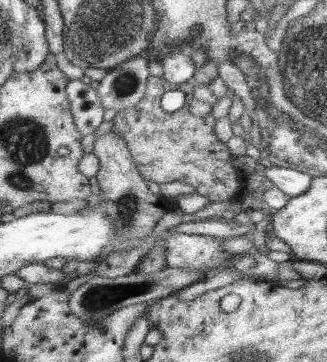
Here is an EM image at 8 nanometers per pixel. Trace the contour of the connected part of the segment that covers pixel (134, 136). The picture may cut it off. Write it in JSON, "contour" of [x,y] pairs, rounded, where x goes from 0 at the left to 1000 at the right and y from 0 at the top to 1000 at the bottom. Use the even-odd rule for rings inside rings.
{"contour":[[[462,210],[437,271],[413,293],[358,309],[343,356],[382,387],[419,467],[450,500],[483,508],[563,500],[581,506],[606,539],[645,558],[682,561],[731,544],[731,503],[752,481],[709,453],[694,401],[664,384],[654,367],[664,331],[642,315],[596,323],[578,309],[590,260],[584,227],[529,238],[498,213]],[[529,246],[560,251],[572,273],[560,301],[511,312],[492,301],[489,276]]]}

